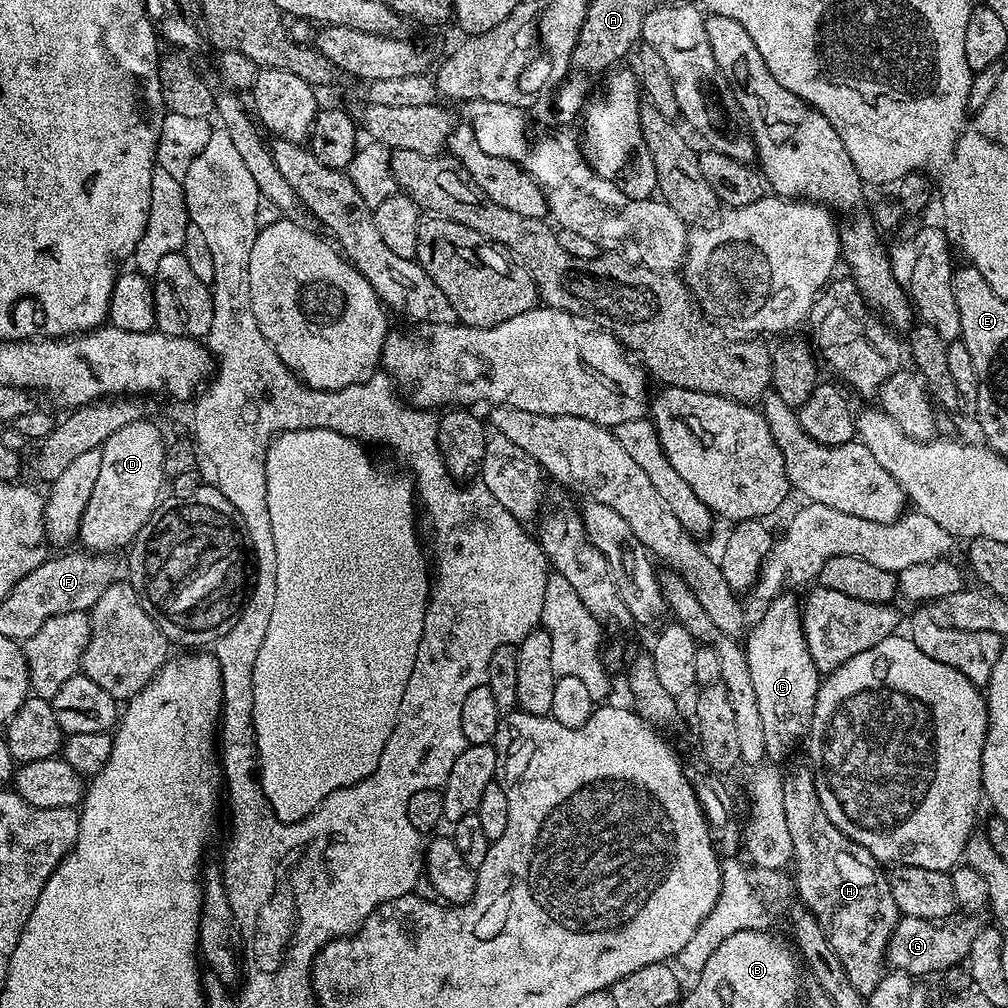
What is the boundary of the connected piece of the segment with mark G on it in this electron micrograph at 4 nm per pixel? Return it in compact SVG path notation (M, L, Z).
M901 915L896 928L889 936L887 967L905 972L910 977L919 978L919 976L928 976L931 972L943 974L950 967L963 965L968 959L968 951L974 938L980 933L982 924L981 921L976 921L979 920L976 918L960 919L964 920L937 922Z

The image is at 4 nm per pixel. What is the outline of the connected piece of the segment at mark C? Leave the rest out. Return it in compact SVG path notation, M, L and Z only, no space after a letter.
M781 594L775 600L767 601L768 609L761 614L752 633L750 628L746 643L750 679L754 682L762 730L766 734L766 757L772 762L786 759L795 750L796 743L807 737L822 679L804 637L801 605L788 595L792 594Z

